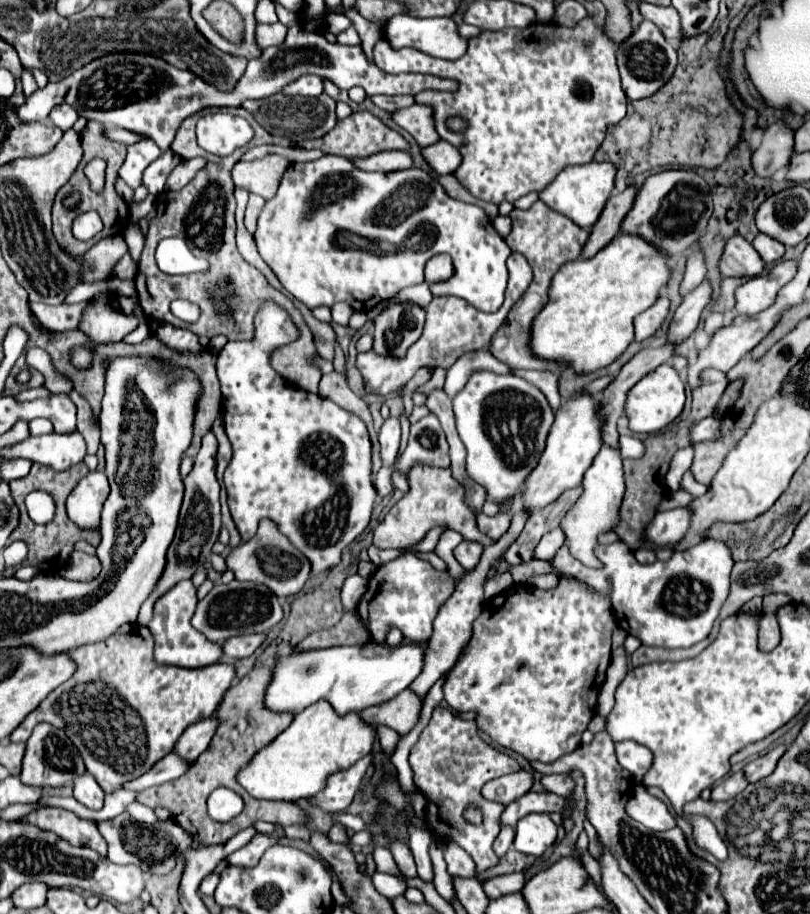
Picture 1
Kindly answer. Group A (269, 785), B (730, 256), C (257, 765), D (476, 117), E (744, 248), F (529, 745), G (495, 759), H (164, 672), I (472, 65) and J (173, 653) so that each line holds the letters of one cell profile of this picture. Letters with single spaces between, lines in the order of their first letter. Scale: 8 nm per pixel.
A C
B E
D I
F
G
H
J

